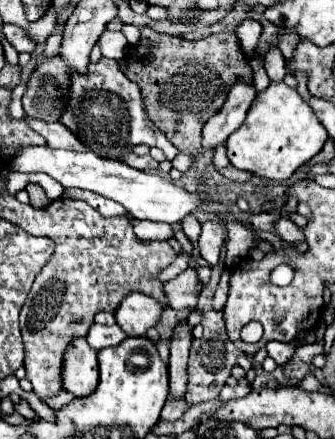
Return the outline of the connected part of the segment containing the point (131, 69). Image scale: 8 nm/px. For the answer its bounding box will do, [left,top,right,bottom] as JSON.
[123,27,253,155]

